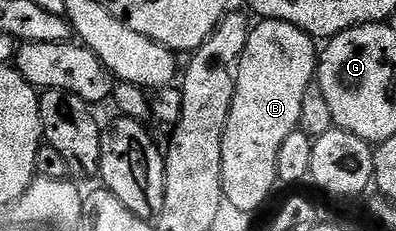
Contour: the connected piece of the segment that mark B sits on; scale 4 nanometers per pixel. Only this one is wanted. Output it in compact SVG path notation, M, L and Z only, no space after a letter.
M265 19L257 24L257 27L255 24L249 30L246 49L242 49L240 64L235 69L236 88L222 137L224 198L243 213L258 210L267 201L272 186L277 186L278 149L282 149L282 141L286 141L290 133L298 130L302 117L302 97L306 97L306 89L313 86L318 75L317 40L286 21Z

